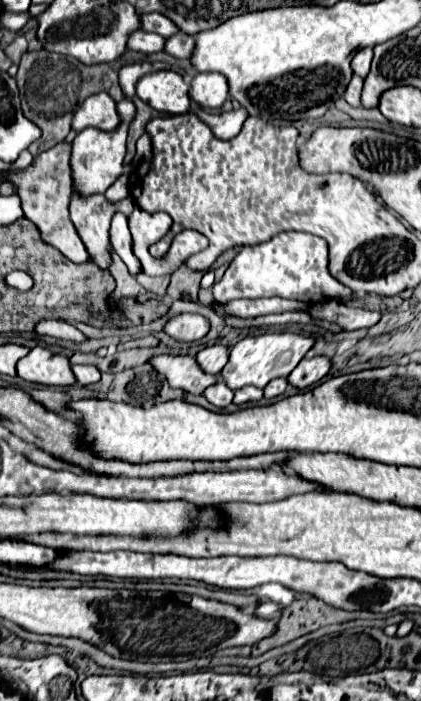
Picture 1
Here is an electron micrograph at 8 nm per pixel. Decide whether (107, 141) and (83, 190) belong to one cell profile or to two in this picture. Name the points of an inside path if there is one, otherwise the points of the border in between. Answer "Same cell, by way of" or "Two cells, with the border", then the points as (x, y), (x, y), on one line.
Same cell, by way of (105, 152)

